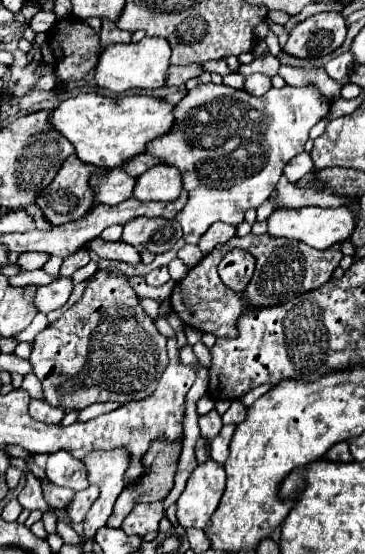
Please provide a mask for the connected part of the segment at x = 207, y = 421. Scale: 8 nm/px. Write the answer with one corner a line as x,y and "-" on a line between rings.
211,409
209,413
205,413
205,415
201,415
199,417
199,427
201,427
201,437
207,441
207,445
213,441
213,437
217,437
219,435
219,431
221,431
221,415
215,411
215,409

